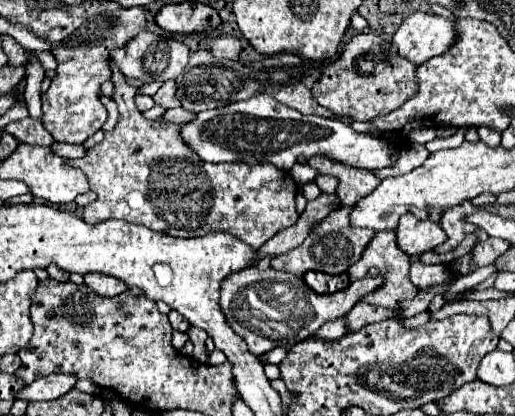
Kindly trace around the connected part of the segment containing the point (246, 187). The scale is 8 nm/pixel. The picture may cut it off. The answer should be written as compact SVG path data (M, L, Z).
M112 60L110 72L120 122L98 146L86 150L84 158L70 160L70 166L78 166L90 190L98 194L96 201L84 208L84 220L88 224L116 218L180 238L230 232L256 250L276 232L296 224L298 212L294 198L298 184L290 172L270 164L208 164L200 160L182 140L178 124L170 124L164 118L146 120L142 116L134 104L136 88L126 84L124 74Z

